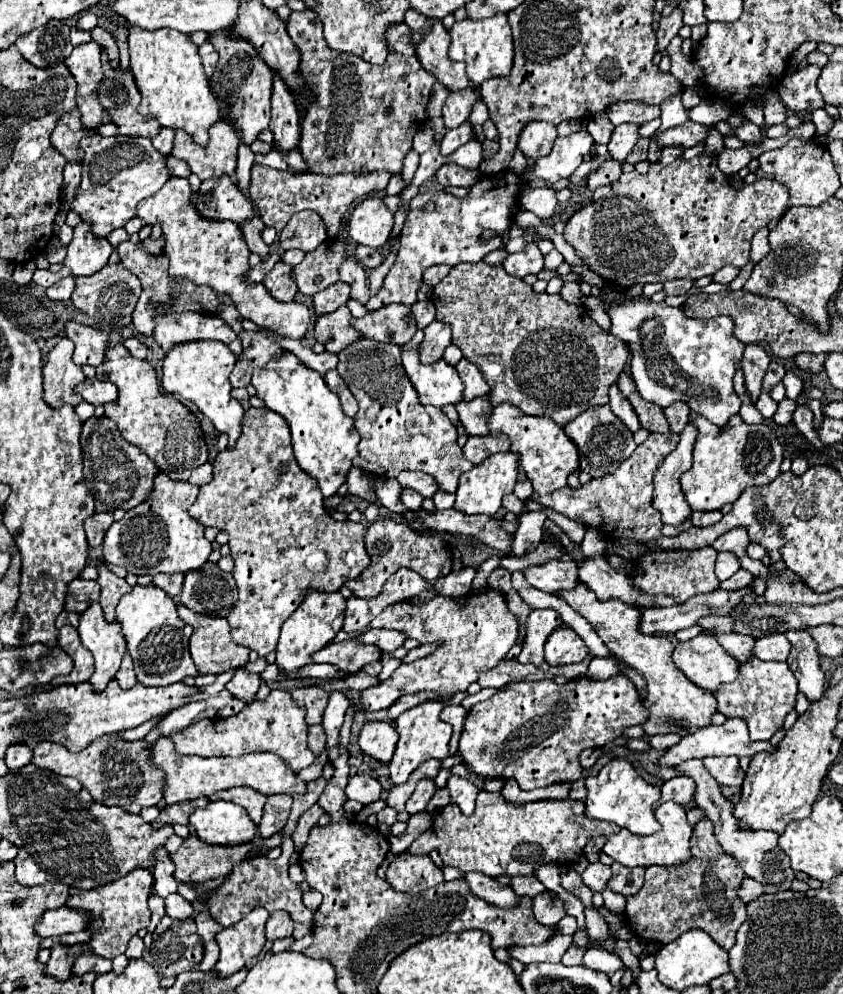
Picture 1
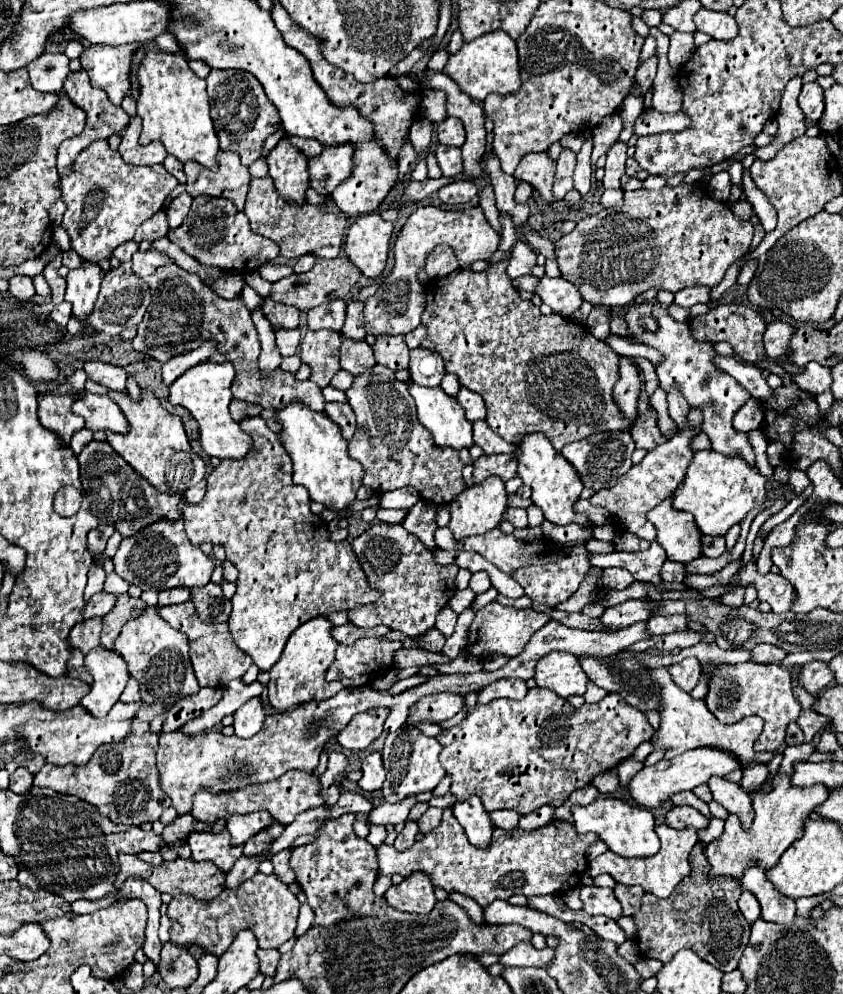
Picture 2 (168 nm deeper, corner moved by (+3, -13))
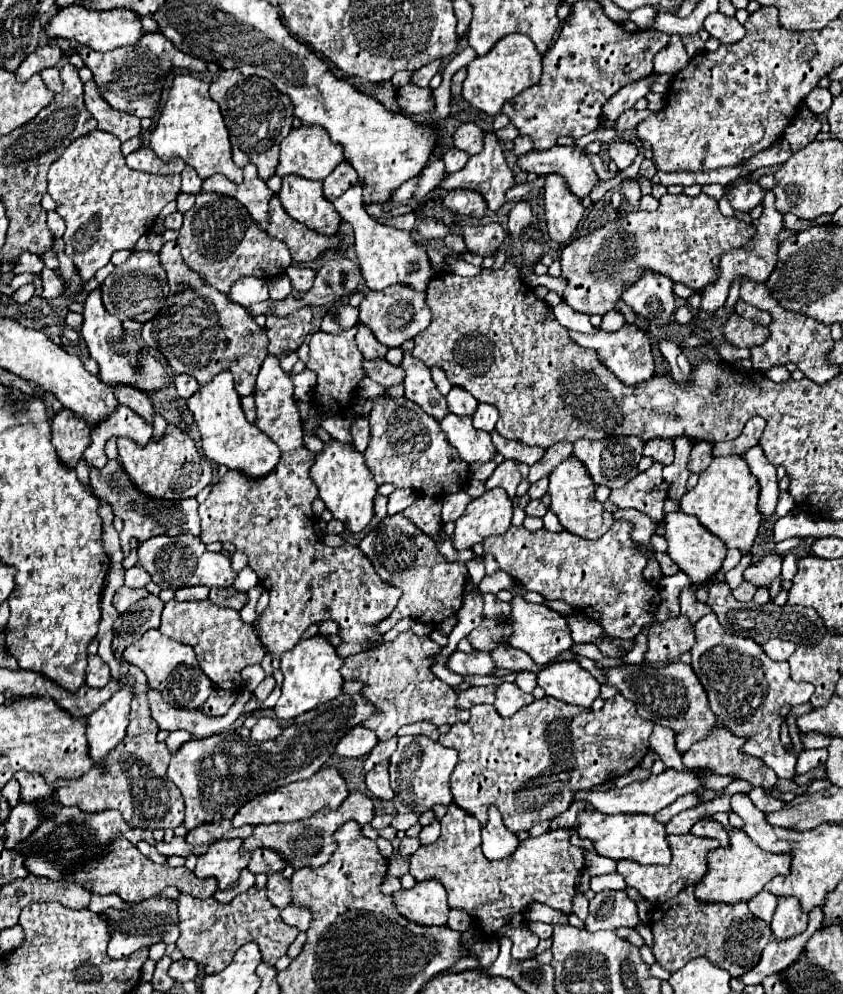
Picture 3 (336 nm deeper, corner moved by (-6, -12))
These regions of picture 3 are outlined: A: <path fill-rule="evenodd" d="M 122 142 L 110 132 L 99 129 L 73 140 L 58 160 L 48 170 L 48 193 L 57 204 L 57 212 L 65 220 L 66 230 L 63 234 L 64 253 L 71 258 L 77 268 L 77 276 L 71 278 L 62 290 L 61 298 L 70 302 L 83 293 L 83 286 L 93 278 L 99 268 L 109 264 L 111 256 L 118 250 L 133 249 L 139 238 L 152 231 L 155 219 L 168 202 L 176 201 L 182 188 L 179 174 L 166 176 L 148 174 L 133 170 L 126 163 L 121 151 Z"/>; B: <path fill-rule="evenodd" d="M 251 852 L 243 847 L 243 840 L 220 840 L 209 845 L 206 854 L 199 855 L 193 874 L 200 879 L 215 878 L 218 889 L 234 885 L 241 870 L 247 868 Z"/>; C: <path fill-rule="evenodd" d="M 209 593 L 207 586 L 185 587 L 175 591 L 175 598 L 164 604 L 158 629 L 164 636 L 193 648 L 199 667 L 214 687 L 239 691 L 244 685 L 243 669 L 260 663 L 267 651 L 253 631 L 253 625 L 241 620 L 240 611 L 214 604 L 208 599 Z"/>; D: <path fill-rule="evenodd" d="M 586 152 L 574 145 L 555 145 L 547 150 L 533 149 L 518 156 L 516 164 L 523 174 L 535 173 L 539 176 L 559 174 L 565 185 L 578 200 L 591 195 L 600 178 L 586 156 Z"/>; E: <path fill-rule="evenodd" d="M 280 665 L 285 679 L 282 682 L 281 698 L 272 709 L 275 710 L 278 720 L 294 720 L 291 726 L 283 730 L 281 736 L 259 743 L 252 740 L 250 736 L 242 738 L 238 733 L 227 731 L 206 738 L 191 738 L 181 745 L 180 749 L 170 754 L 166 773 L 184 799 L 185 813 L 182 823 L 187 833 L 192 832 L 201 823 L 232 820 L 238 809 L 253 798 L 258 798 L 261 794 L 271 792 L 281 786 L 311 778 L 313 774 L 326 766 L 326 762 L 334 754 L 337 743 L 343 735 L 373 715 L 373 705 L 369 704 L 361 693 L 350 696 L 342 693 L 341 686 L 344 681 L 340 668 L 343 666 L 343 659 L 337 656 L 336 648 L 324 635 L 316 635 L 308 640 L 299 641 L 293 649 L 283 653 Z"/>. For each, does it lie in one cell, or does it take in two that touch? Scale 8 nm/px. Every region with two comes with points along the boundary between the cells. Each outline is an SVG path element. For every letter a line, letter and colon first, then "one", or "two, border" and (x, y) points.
A: one
B: one
C: two, border (174, 599), (191, 600), (207, 599)
D: one
E: two, border (342, 693), (329, 701), (321, 702), (293, 719)

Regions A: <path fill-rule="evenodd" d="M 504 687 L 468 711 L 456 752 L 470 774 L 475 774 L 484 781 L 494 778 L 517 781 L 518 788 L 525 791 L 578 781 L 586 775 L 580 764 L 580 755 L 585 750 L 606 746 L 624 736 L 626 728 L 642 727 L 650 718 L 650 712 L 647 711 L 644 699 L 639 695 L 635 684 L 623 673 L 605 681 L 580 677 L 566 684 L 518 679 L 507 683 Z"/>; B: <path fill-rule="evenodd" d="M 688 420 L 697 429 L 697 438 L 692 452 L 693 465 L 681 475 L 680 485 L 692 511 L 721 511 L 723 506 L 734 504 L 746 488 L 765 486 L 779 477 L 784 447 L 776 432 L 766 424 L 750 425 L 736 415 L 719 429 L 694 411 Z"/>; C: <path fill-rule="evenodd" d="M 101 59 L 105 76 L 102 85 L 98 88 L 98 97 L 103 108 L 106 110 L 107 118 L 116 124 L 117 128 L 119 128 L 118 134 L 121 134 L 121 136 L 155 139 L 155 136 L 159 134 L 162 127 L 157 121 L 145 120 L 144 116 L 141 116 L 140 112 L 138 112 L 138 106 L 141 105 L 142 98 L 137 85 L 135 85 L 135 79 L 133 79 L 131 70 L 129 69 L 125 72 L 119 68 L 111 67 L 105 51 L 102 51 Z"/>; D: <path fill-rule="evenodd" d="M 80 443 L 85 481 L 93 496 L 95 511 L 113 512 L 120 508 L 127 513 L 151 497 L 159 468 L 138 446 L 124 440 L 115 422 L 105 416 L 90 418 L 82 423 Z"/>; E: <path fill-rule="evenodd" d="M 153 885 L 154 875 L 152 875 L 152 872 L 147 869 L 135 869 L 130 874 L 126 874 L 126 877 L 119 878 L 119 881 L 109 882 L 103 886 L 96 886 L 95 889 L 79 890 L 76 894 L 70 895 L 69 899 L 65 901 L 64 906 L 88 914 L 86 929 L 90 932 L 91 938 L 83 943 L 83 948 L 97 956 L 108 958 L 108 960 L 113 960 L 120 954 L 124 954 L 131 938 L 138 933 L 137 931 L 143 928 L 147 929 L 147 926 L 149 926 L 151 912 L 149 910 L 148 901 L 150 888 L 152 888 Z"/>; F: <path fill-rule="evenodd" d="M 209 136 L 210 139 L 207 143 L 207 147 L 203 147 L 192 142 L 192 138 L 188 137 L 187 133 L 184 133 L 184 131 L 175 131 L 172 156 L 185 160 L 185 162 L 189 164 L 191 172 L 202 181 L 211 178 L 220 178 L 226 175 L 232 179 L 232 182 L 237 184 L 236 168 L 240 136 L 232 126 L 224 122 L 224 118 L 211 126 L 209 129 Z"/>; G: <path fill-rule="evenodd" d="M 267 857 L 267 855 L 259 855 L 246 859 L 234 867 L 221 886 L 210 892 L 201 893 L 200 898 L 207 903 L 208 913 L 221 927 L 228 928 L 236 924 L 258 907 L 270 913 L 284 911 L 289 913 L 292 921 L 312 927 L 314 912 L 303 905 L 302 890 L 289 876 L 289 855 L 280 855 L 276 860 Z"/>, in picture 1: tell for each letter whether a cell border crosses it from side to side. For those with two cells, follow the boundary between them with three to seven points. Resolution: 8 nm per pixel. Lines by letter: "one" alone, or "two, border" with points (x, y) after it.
A: one
B: one
C: one
D: one
E: one
F: one
G: one

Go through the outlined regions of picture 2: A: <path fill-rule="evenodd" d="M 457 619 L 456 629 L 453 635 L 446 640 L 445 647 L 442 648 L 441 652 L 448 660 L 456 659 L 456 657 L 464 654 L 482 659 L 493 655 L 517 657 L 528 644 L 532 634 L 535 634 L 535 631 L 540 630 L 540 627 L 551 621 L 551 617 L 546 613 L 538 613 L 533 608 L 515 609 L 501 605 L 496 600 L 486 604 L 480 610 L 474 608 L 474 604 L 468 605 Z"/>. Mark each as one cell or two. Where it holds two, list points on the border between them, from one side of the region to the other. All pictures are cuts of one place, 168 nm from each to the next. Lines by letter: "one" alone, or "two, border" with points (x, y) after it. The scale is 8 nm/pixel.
A: two, border (477, 610), (468, 627), (464, 653)

